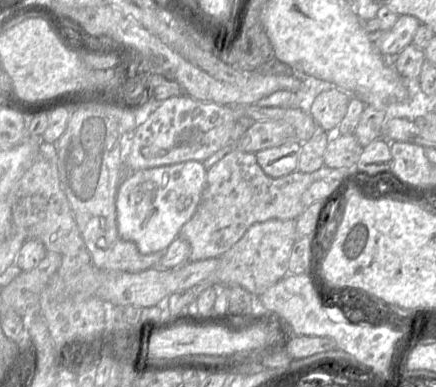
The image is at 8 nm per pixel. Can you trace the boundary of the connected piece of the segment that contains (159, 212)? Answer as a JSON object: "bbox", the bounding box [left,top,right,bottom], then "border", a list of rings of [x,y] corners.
{"bbox":[116,161,207,254],"border":[[[186,161],[137,172],[126,173],[116,194],[116,219],[118,233],[126,241],[133,242],[142,254],[164,252],[179,236],[182,226],[195,214],[205,189],[207,169],[200,161]]]}

